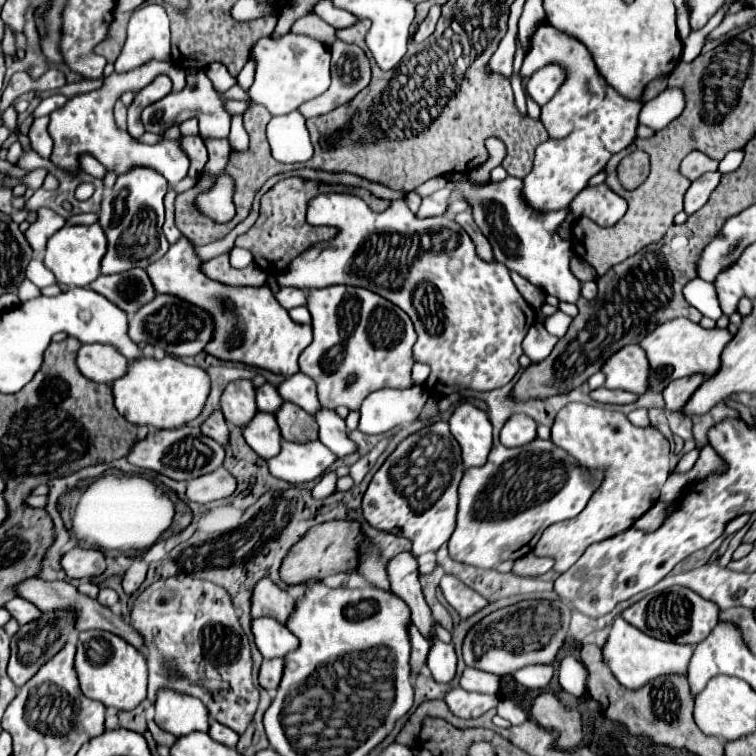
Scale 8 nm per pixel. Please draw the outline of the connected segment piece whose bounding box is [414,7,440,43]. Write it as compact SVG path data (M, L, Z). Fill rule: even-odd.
M432 7L432 9L430 9L430 13L428 13L428 17L420 23L420 27L418 27L416 35L414 35L418 43L422 43L424 39L428 39L428 37L432 35L432 31L434 31L434 27L436 27L438 17L440 17L440 7Z

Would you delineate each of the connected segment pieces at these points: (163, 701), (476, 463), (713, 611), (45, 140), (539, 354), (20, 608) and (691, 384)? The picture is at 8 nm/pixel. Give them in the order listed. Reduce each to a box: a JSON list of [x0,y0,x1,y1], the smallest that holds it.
[[154,689,210,737],[450,403,492,469],[622,587,720,645],[28,115,52,159],[522,323,556,363],[6,597,42,625],[662,377,704,413]]

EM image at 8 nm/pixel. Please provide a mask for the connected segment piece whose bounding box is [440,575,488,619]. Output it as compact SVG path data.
M444 575L440 581L440 587L446 601L458 611L460 619L468 619L470 615L478 613L482 607L488 605L488 601L480 593L472 591L470 587L466 587L460 579L452 575Z

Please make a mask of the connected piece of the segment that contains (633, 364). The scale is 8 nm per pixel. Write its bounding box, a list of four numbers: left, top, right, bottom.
[602,345,650,395]

